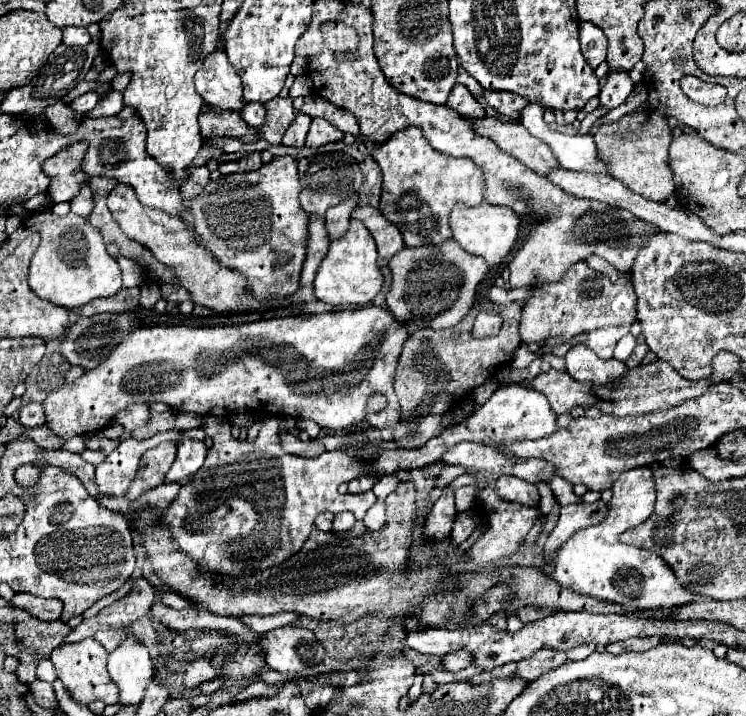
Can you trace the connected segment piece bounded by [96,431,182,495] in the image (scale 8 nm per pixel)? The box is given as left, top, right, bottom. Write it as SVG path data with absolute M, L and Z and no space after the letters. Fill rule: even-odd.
M164 431L148 439L134 439L128 437L118 443L118 447L100 463L96 465L96 485L98 491L104 495L124 495L130 481L136 475L138 461L142 453L162 441L182 441L182 431Z

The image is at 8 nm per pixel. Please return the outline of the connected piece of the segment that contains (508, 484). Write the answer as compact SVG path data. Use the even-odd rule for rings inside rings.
M500 477L494 485L494 491L506 501L514 501L526 507L538 507L540 503L538 489L532 483L518 477Z

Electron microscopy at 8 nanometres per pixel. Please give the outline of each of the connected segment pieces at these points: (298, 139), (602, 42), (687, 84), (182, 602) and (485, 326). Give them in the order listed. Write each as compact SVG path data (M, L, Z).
M296 113L296 119L290 123L290 127L286 129L284 137L282 137L282 145L292 145L292 147L304 147L304 137L306 137L306 129L310 127L310 117L306 113Z
M582 21L580 23L580 45L584 59L596 69L602 61L606 61L606 49L608 49L608 39L604 31L592 23Z
M684 77L682 91L700 105L720 105L726 99L726 89L714 83L702 83L698 77Z
M175 592L164 593L161 602L177 610L185 609L188 607L196 608L196 606L194 606L191 601L188 601L188 599L178 595Z
M480 313L476 323L474 323L474 335L484 337L484 335L494 335L502 327L502 319L492 315L492 313Z

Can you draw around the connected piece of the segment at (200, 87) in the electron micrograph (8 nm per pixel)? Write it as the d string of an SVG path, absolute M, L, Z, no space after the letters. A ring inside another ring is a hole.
M220 49L204 59L202 69L196 71L194 85L200 97L212 107L238 111L244 105L240 77L236 69L232 69L226 53Z

